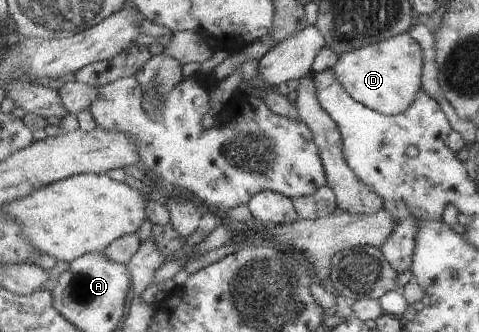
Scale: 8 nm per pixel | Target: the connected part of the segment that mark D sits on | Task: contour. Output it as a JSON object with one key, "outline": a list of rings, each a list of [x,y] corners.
{"outline":[[[404,33],[378,44],[370,44],[339,56],[332,68],[336,80],[360,104],[384,113],[386,116],[404,114],[416,102],[423,89],[424,50],[411,34]]]}

